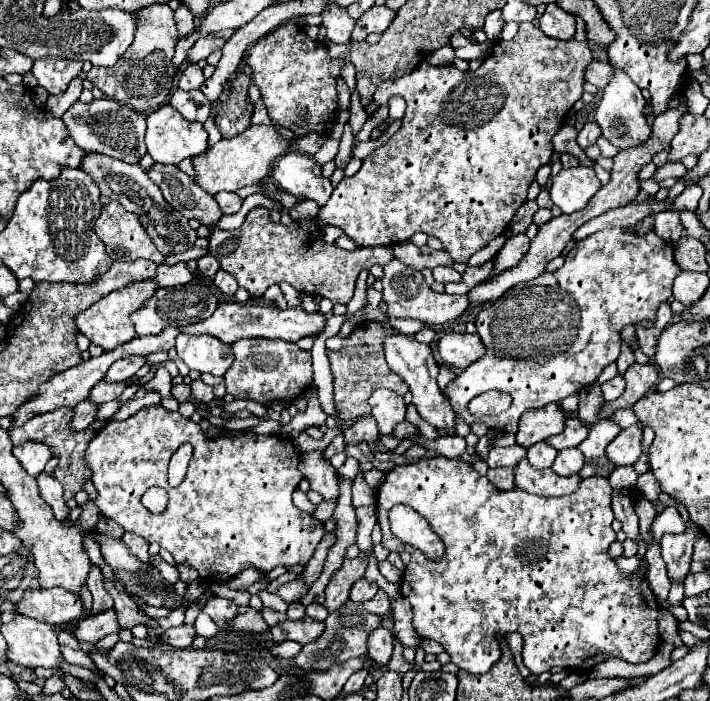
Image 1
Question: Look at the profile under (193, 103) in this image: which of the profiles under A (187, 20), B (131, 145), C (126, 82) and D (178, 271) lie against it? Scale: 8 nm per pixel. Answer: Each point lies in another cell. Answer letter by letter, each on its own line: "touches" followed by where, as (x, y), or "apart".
A: apart
B: apart
C: touches (171, 95)
D: apart

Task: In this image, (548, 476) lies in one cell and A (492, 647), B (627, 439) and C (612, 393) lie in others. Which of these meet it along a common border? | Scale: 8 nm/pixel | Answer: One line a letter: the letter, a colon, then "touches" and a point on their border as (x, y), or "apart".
A: touches (548, 496)
B: apart
C: apart

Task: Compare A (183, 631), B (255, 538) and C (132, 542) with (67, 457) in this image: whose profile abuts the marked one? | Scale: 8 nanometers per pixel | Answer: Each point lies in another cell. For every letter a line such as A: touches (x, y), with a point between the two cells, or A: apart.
A: apart
B: touches (85, 455)
C: apart

